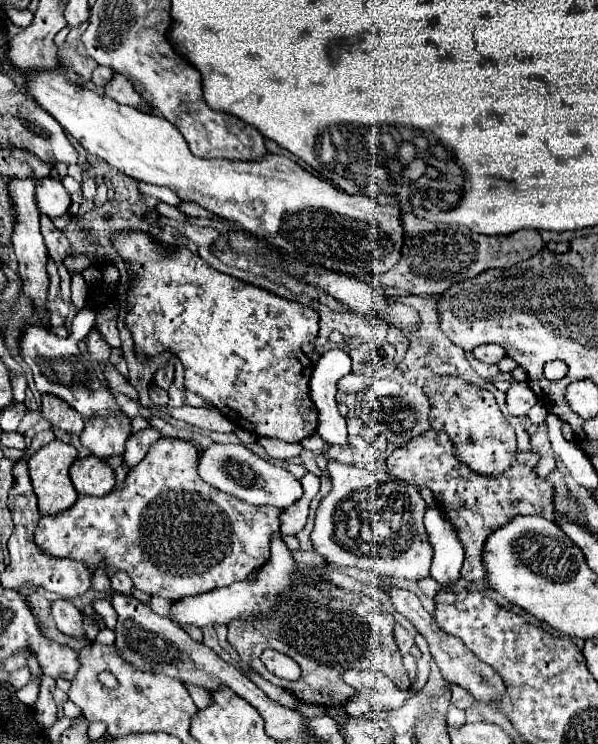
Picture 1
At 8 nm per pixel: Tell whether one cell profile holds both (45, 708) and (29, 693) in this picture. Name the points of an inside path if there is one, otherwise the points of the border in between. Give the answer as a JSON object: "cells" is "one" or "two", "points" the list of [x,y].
{"cells":"two","points":[[32,704],[36,703],[36,700],[38,699],[40,693],[40,676]]}

